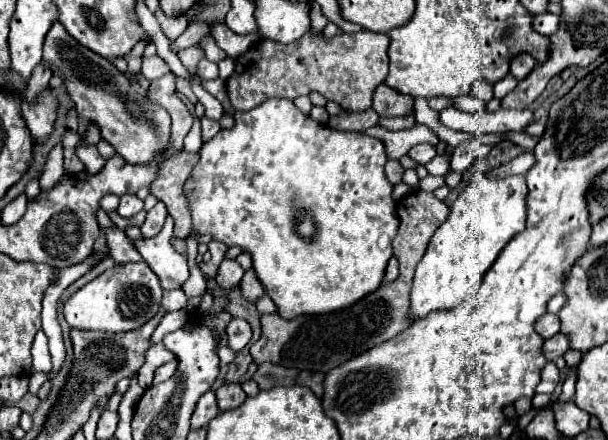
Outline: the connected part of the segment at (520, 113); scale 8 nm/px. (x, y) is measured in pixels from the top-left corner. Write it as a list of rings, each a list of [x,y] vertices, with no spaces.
[[[451,106],[441,112],[441,122],[447,128],[475,134],[475,136],[483,136],[483,134],[491,134],[491,132],[501,132],[501,134],[503,132],[519,132],[531,120],[533,120],[531,110],[499,108],[495,112],[471,114],[471,112],[463,112],[463,110],[457,110]]]

